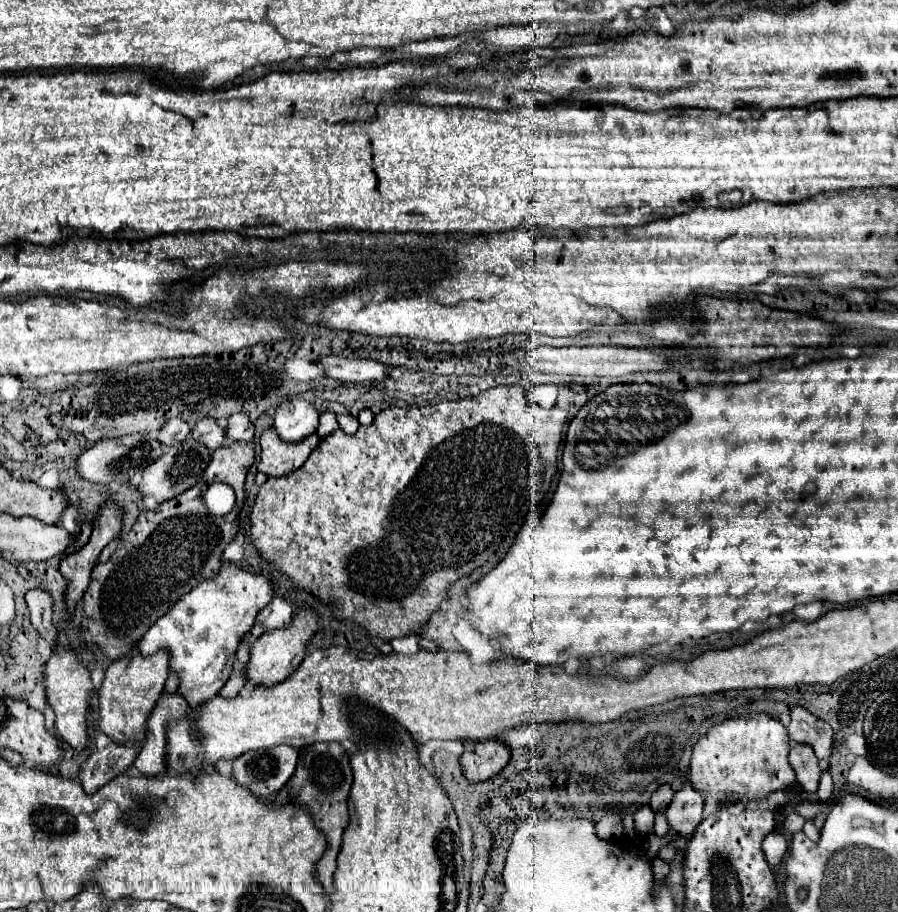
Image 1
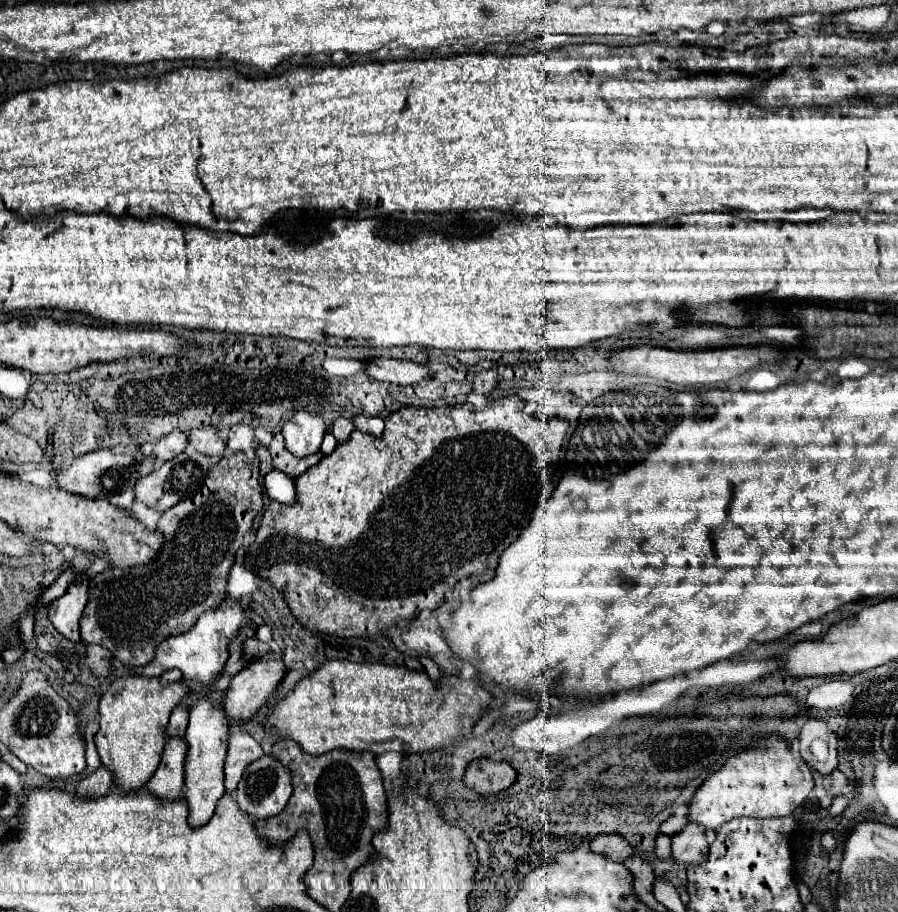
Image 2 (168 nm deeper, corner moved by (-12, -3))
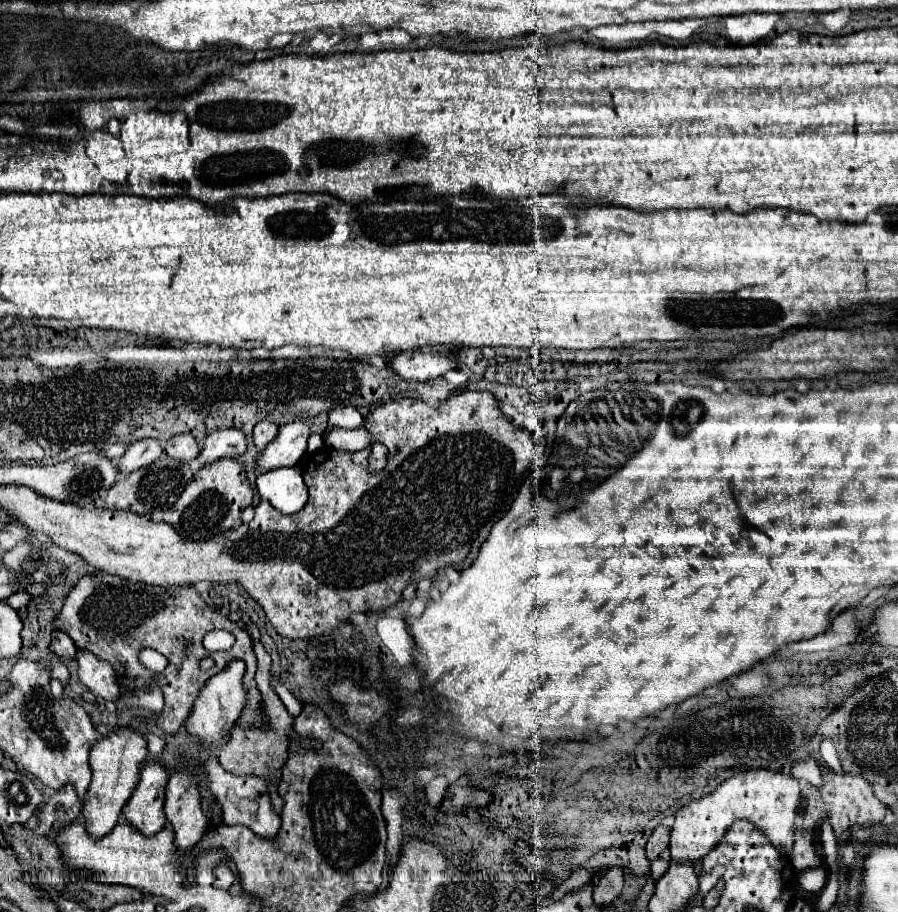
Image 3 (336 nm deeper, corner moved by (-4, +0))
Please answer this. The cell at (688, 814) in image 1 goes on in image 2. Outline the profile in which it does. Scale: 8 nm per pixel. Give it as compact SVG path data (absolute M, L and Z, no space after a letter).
M692 821L672 837L672 855L680 865L702 863L708 857L708 841L704 829L700 825L692 825Z

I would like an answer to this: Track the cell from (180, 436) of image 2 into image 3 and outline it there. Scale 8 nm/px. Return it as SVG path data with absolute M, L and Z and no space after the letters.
M144 440L144 442L134 442L124 456L118 460L118 472L120 474L130 474L142 466L152 464L160 454L162 454L162 446L156 440Z

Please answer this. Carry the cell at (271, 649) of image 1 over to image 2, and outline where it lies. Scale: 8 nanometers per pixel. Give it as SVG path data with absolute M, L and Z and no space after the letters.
M270 651L252 665L248 663L238 675L232 677L230 689L224 697L224 709L228 713L228 719L238 719L238 721L250 719L262 705L268 703L268 699L274 695L276 687L284 679L284 675L286 675L286 663L284 663L284 653L280 651Z

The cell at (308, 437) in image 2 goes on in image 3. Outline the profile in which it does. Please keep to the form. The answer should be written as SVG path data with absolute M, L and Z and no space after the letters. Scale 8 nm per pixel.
M290 422L280 426L276 440L272 440L256 458L256 470L268 472L284 466L296 466L306 454L310 430L304 422Z

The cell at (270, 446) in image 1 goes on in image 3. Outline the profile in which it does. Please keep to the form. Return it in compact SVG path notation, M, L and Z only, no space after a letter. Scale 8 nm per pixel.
M262 420L254 426L254 444L258 450L264 450L266 444L270 444L276 438L276 424Z

